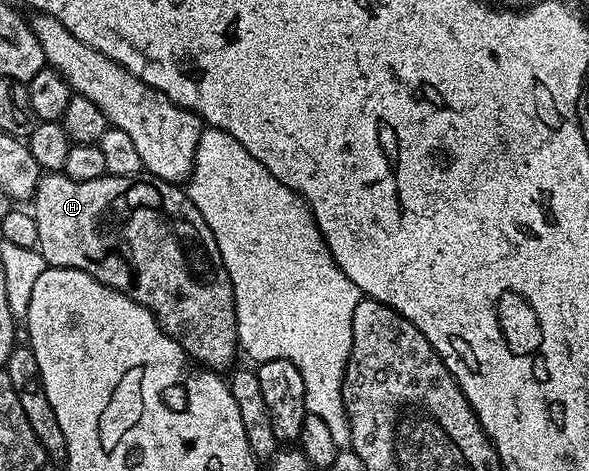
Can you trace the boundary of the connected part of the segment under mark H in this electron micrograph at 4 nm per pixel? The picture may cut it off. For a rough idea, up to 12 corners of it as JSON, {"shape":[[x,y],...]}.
{"shape":[[149,174],[43,175],[37,249],[124,292],[190,359],[235,363],[204,214]]}

